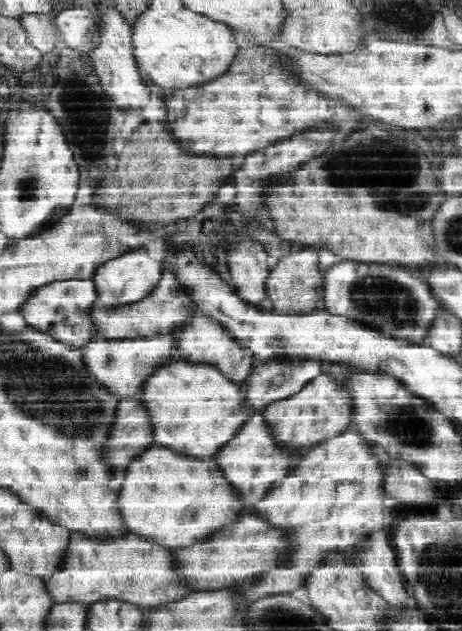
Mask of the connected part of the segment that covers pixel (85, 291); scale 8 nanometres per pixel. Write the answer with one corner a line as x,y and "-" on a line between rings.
93,279
53,282
33,294
33,298
21,306
21,312
30,328
42,330
57,340
82,347
98,333
97,321
93,317
93,308
97,307
99,296
97,292

